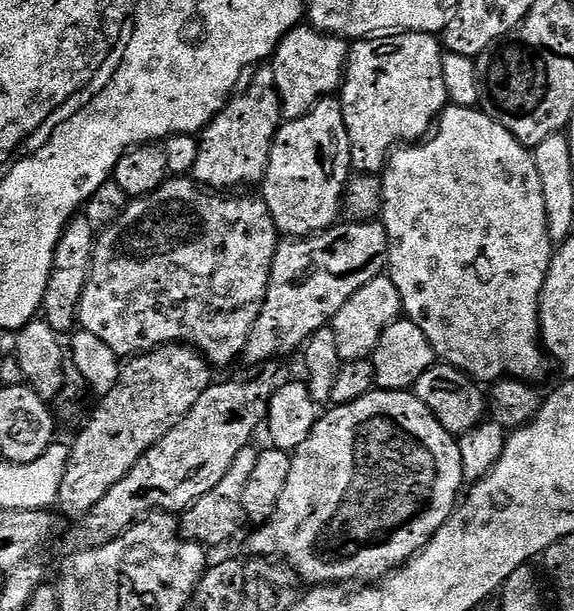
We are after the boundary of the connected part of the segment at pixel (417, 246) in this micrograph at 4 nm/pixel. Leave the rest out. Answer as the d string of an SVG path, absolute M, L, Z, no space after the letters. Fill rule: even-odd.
M453 104L447 105L442 111L437 123L436 129L425 140L417 144L407 144L394 151L387 162L384 173L381 175L382 187L384 188L384 208L382 209L381 223L386 228L388 236L388 244L390 245L390 256L388 259L388 276L392 280L392 284L396 284L396 292L400 292L400 300L402 301L402 309L405 317L411 322L415 322L420 328L420 332L424 332L424 336L428 336L428 344L432 344L435 355L443 363L454 366L456 369L465 374L469 374L471 378L482 384L493 384L499 378L517 378L521 381L533 383L534 378L538 378L542 374L542 369L548 363L547 355L544 353L543 347L540 345L540 331L538 329L538 295L542 293L542 285L546 279L546 273L550 267L552 257L552 243L548 236L548 216L544 208L544 184L540 184L540 172L536 172L536 164L534 163L534 155L527 147L520 144L520 140L516 140L516 136L512 136L512 132L508 132L508 128L504 128L504 124L500 124L496 119L489 118L481 108L462 107Z

